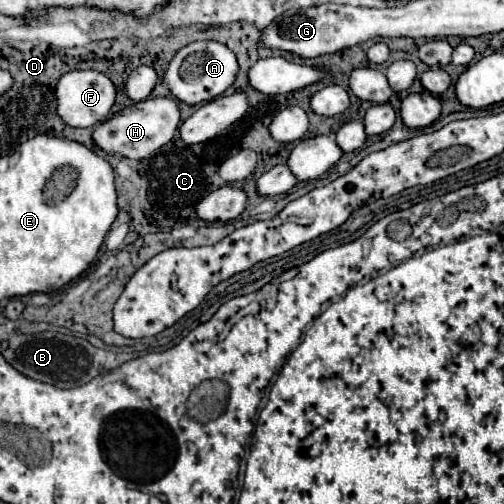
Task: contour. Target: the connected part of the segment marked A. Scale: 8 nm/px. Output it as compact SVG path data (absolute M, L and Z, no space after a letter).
M195 41L179 49L177 55L169 61L163 75L163 85L171 91L171 95L177 101L185 105L199 105L203 101L219 97L235 81L235 73L237 73L237 59L227 45L217 41Z

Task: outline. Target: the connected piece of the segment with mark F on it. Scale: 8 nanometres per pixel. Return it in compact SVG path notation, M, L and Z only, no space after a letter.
M69 71L65 73L55 89L57 97L57 115L69 127L93 127L95 123L103 121L115 103L115 87L113 83L97 71Z

